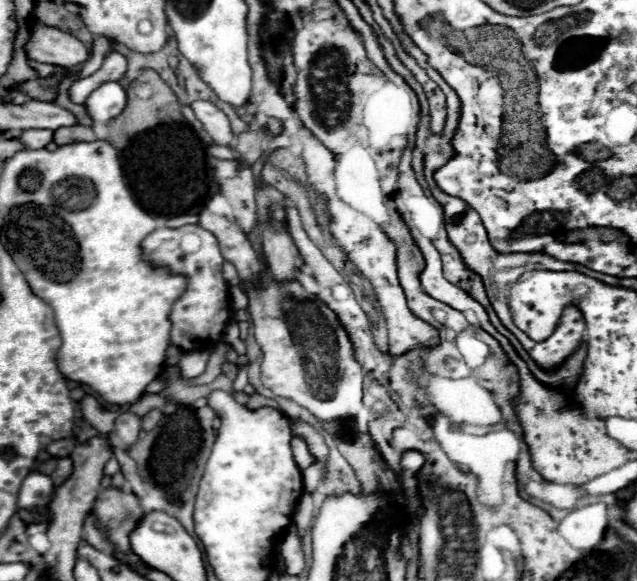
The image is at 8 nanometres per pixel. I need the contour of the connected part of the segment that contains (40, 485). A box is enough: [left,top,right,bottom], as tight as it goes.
[18,471,54,509]

